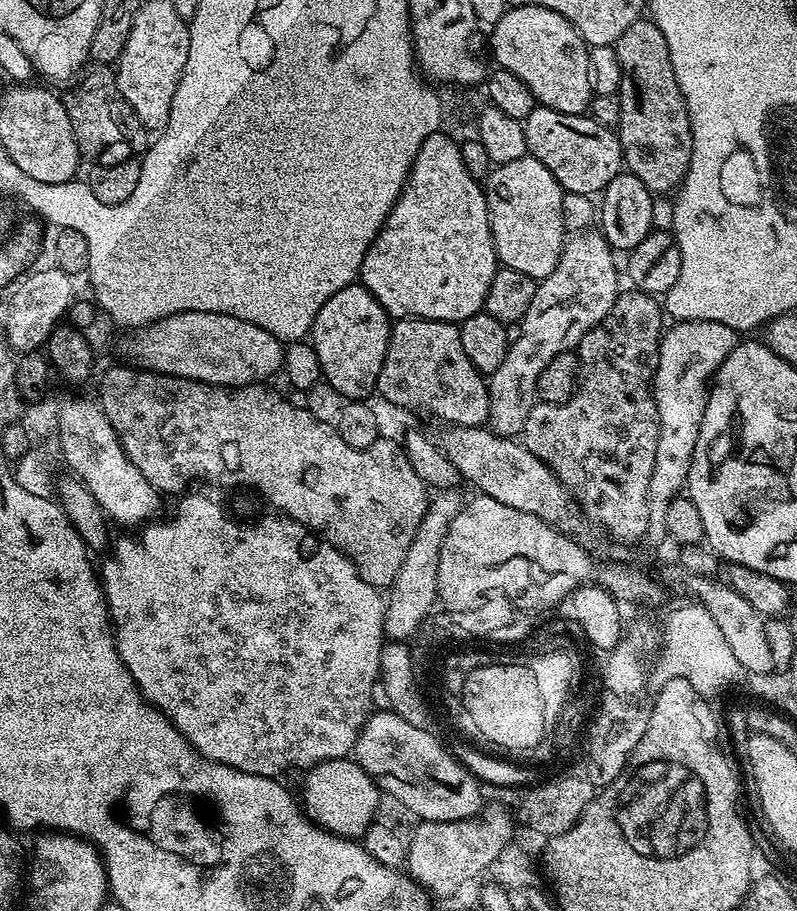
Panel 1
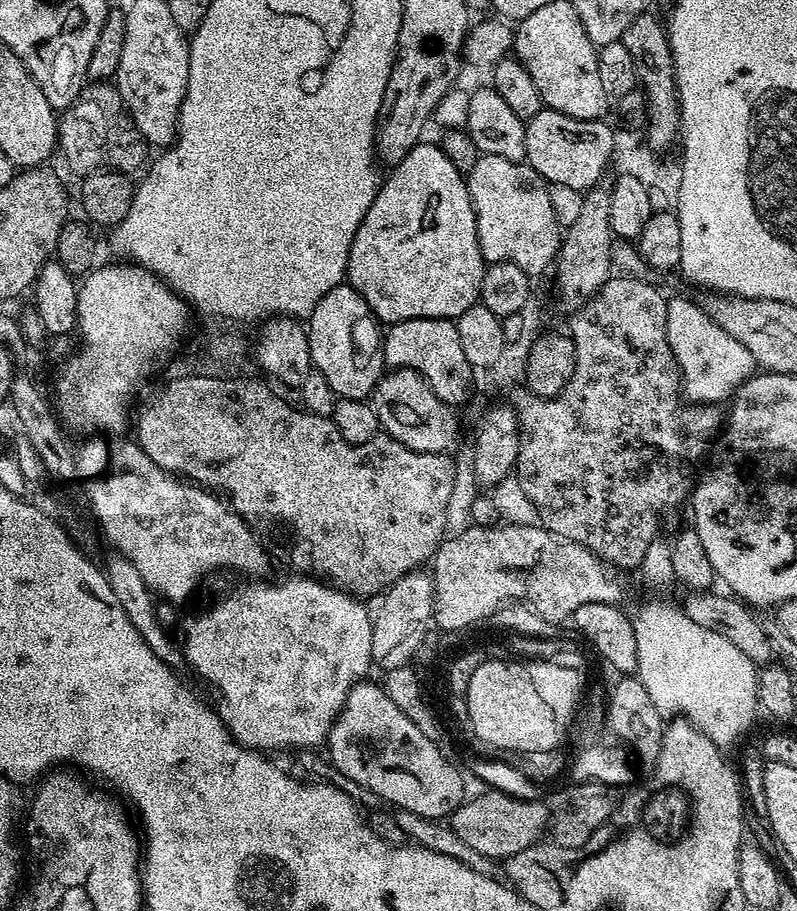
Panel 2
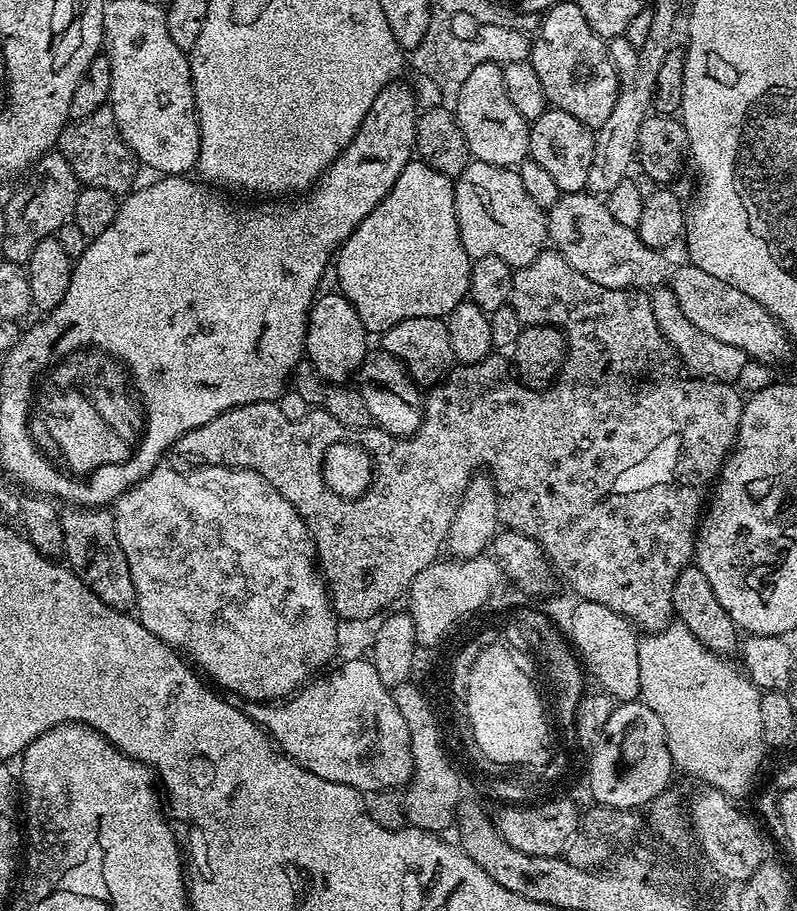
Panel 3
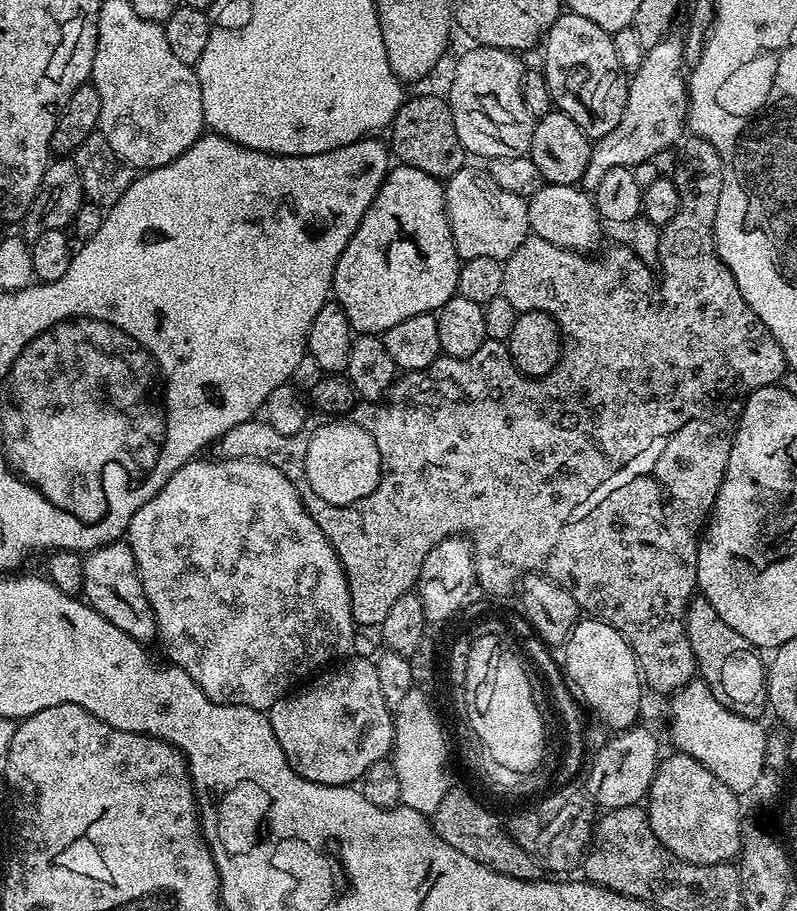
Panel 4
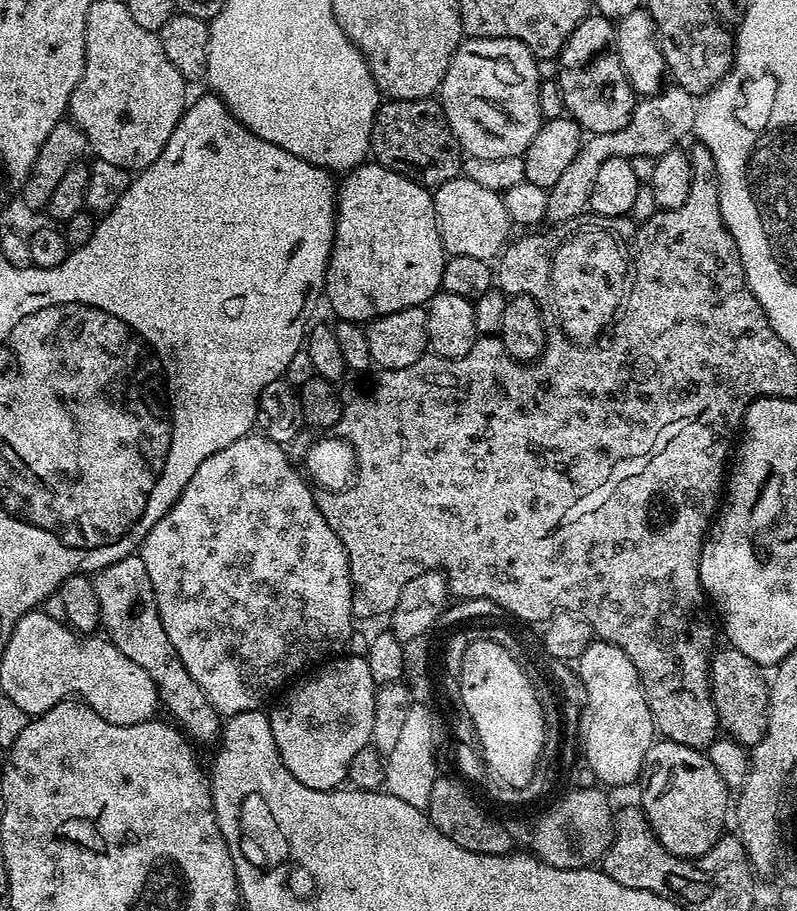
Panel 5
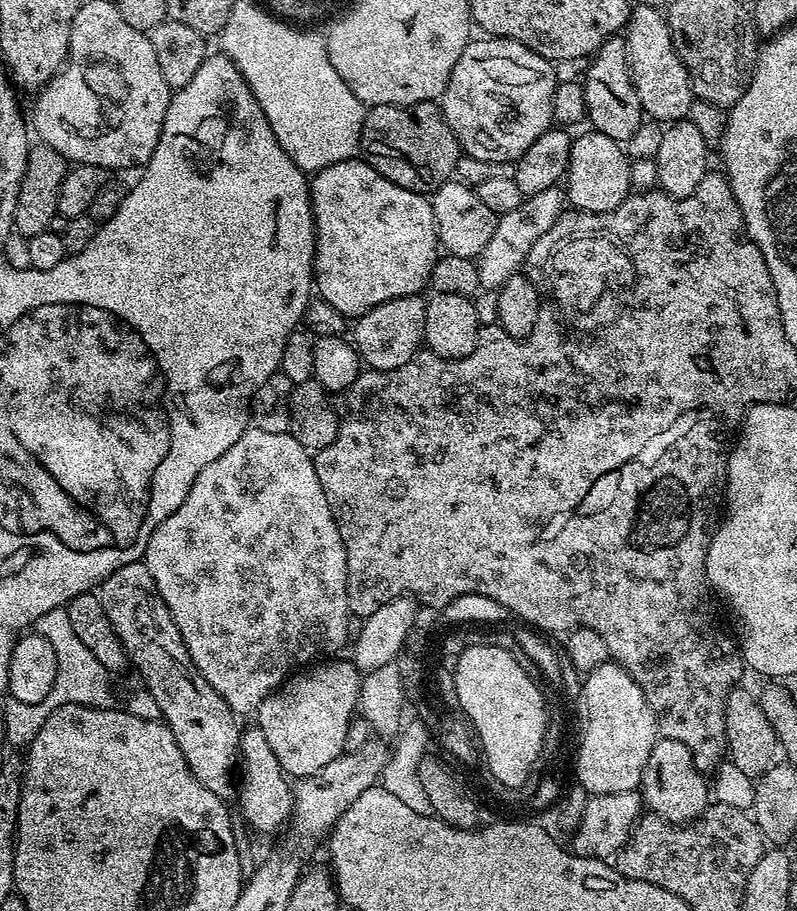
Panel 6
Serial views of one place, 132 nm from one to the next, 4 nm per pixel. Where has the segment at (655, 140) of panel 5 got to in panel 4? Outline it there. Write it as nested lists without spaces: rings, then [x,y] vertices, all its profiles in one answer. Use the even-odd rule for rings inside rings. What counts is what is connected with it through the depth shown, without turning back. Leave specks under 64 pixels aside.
[[[672,32],[645,51],[636,72],[631,73],[627,92],[626,110],[610,134],[592,144],[590,162],[584,171],[583,187],[595,190],[602,182],[602,174],[615,168],[634,167],[653,161],[670,146],[675,147],[685,135],[688,116],[688,89],[686,65],[683,60],[681,33]]]

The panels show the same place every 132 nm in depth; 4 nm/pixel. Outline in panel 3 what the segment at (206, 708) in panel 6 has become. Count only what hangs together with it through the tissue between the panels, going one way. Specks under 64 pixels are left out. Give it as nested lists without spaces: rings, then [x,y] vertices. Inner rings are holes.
[[[72,506],[65,508],[59,515],[62,534],[65,536],[63,559],[67,567],[71,568],[78,578],[82,578],[82,582],[90,586],[90,590],[94,590],[94,594],[98,594],[98,598],[102,598],[106,606],[117,608],[120,612],[135,609],[134,578],[130,578],[126,554],[122,546],[118,546],[115,515],[104,506],[84,506],[79,510]]]

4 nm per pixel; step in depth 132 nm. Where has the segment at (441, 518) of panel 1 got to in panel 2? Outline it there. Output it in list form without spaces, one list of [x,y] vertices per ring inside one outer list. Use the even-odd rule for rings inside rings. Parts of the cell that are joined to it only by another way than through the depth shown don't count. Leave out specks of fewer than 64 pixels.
[[[427,571],[407,572],[402,579],[393,582],[379,597],[380,605],[372,616],[372,662],[380,670],[403,668],[417,655],[419,643],[428,633],[432,616],[434,586]]]

